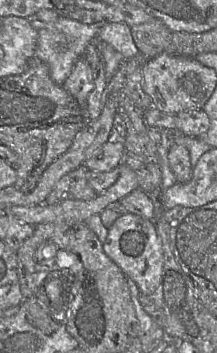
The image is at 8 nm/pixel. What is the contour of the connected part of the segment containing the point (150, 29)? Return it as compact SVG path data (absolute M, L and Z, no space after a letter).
M158 19L131 27L132 39L138 53L147 60L164 52L171 34L172 32Z

